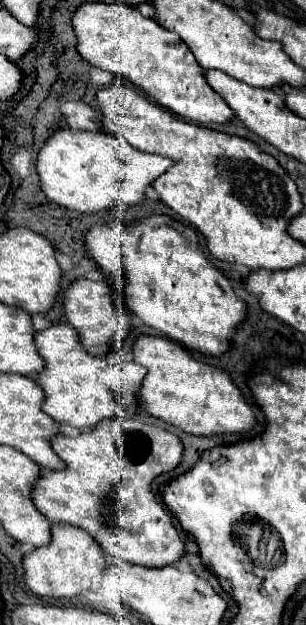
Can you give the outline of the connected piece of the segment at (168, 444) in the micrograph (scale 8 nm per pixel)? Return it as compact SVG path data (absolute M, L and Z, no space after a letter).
M109 417L103 419L103 423L99 421L93 429L83 431L79 437L51 437L51 447L65 463L65 469L43 471L31 489L31 501L35 503L35 509L41 511L49 523L67 523L79 527L87 531L107 555L125 559L135 565L163 567L179 561L183 543L177 535L171 515L163 509L161 503L155 501L155 495L151 493L153 479L175 469L181 463L183 445L177 435L139 419Z

